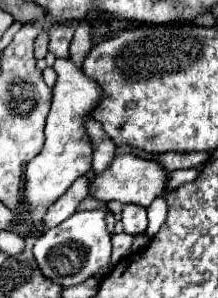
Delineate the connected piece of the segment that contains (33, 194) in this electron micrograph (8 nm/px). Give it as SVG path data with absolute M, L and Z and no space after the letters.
M56 59L54 69L58 73L58 81L52 91L52 107L44 127L44 145L24 169L22 217L30 225L40 223L50 205L54 205L68 191L68 187L92 167L92 149L88 147L88 135L84 135L84 115L96 107L102 91L70 59Z

